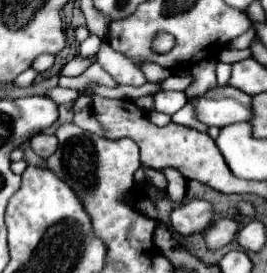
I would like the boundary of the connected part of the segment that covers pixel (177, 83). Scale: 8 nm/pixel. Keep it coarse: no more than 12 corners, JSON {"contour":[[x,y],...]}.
{"contour":[[169,77],[161,91],[185,91],[191,77]]}

